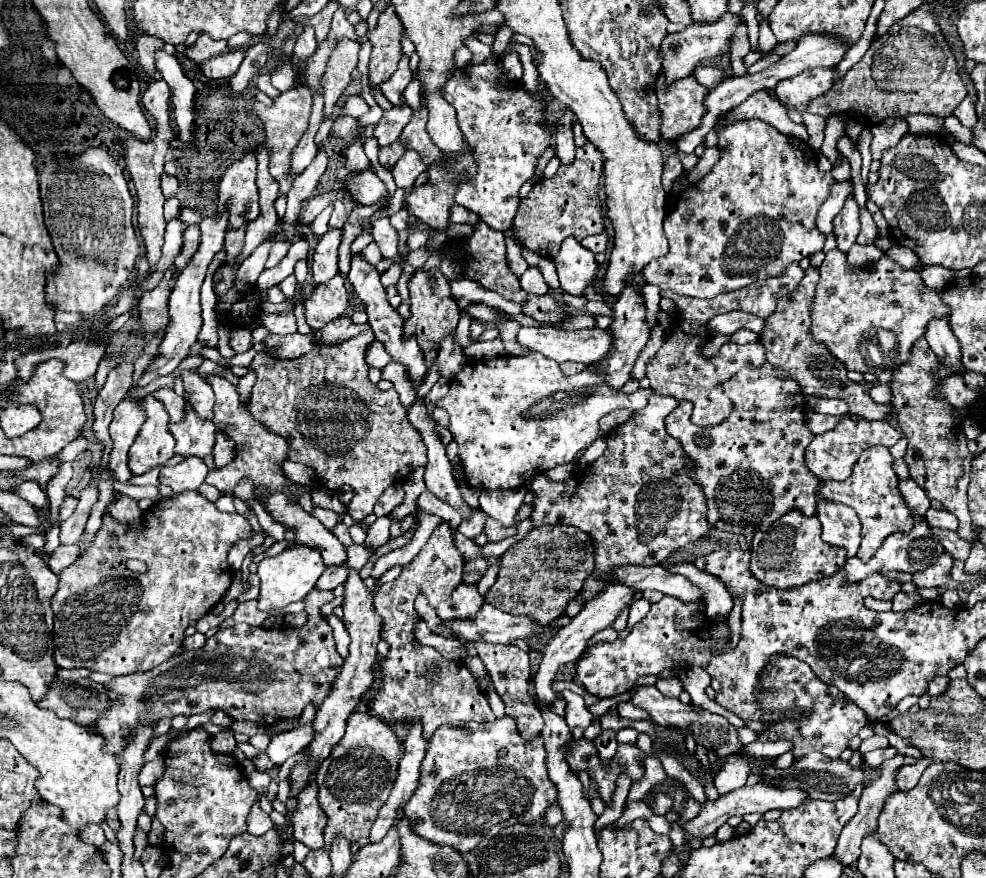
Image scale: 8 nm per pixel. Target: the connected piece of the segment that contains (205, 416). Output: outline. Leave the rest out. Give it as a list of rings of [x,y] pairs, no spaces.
[[[184,370],[182,372],[182,382],[184,382],[184,390],[186,390],[186,398],[190,408],[202,418],[202,420],[212,420],[214,412],[214,392],[212,388],[208,388],[208,384],[192,370]]]

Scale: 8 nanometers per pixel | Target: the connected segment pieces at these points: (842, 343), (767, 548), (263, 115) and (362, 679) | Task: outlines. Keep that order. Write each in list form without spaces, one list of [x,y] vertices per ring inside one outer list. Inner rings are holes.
[[[836,248],[826,252],[820,266],[820,282],[816,286],[816,300],[812,304],[812,336],[828,344],[828,350],[842,360],[848,370],[878,374],[880,370],[894,370],[896,366],[906,364],[910,360],[914,342],[926,334],[930,320],[948,318],[950,310],[952,308],[942,302],[942,290],[928,288],[918,272],[902,268],[888,256],[874,264],[852,266],[848,264],[846,254]]]
[[[800,510],[786,512],[768,530],[756,534],[752,542],[752,574],[768,586],[794,588],[812,580],[820,580],[838,572],[846,562],[844,548],[836,548],[822,540],[820,520],[816,516],[804,516]]]
[[[296,86],[294,90],[282,92],[278,98],[274,98],[272,106],[264,106],[262,102],[254,102],[254,106],[252,106],[252,110],[260,116],[264,128],[266,128],[266,140],[270,140],[268,148],[272,152],[270,174],[278,180],[282,196],[288,194],[288,188],[292,186],[292,178],[296,178],[296,174],[292,176],[292,158],[290,156],[308,126],[310,108],[312,108],[312,92],[308,92],[308,86]]]
[[[350,572],[348,580],[346,580],[346,590],[344,590],[344,624],[350,632],[352,644],[350,644],[350,656],[344,662],[344,668],[340,672],[340,676],[334,682],[332,692],[326,696],[326,700],[322,702],[322,706],[316,712],[314,724],[316,724],[316,740],[312,740],[310,752],[310,760],[296,764],[290,772],[290,778],[294,780],[294,788],[290,792],[290,800],[286,804],[286,808],[292,812],[294,804],[296,804],[296,794],[298,790],[308,784],[312,780],[312,766],[316,762],[322,762],[324,756],[328,756],[328,752],[340,742],[340,736],[344,736],[344,728],[346,728],[346,720],[348,716],[356,710],[356,706],[360,704],[360,696],[372,686],[374,678],[376,678],[376,660],[378,660],[378,652],[374,648],[374,640],[380,640],[380,618],[372,612],[372,592],[364,586],[362,578],[358,572]]]

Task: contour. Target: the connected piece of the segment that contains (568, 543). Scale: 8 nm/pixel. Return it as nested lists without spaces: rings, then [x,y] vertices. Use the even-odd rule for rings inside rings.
[[[554,524],[554,526],[540,526],[530,530],[526,538],[510,546],[502,558],[500,558],[500,572],[494,582],[494,586],[486,592],[484,602],[502,610],[502,612],[512,612],[512,614],[532,614],[538,620],[552,620],[560,614],[560,608],[566,606],[570,598],[580,592],[584,580],[592,574],[594,570],[594,540],[588,532],[574,528],[570,524]]]

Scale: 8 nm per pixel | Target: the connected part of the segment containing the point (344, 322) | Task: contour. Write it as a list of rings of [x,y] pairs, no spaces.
[[[340,316],[332,322],[328,322],[326,326],[322,326],[320,330],[314,332],[316,342],[324,342],[324,344],[340,344],[364,330],[370,330],[368,324],[354,324],[352,318],[348,316]]]

